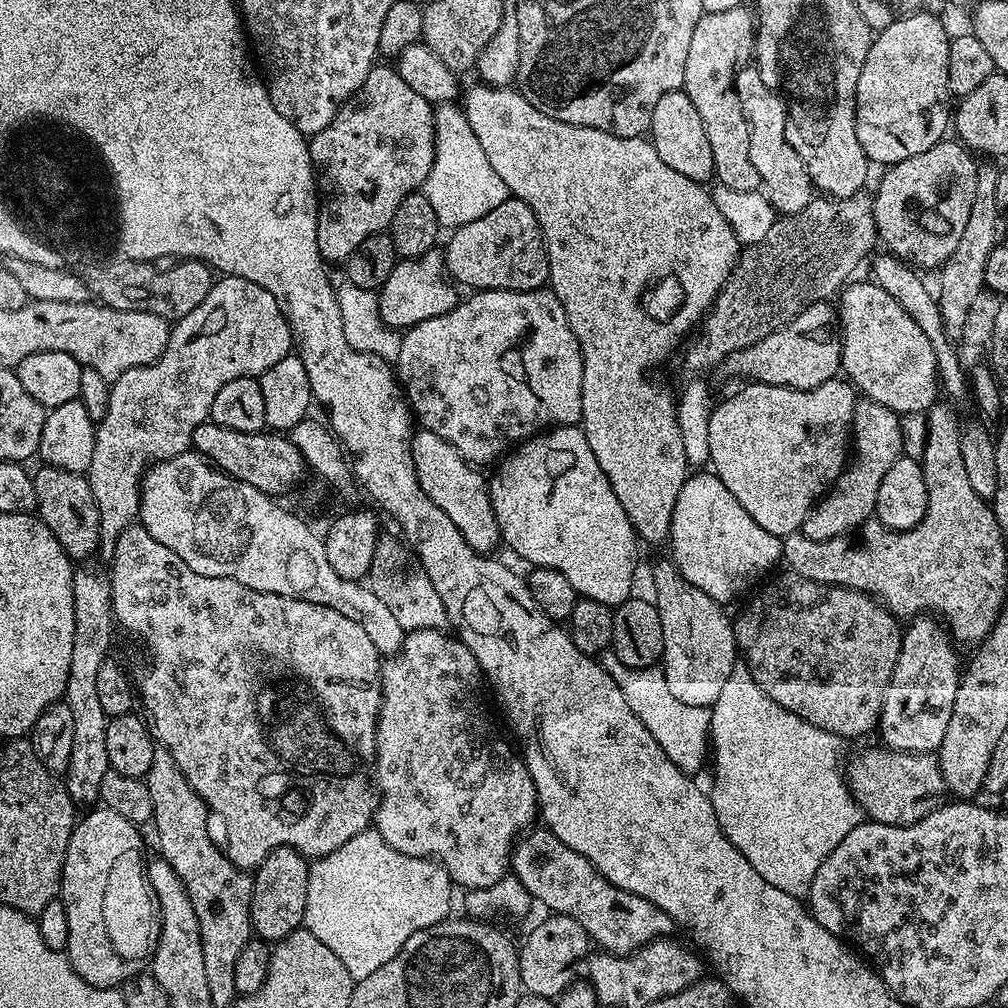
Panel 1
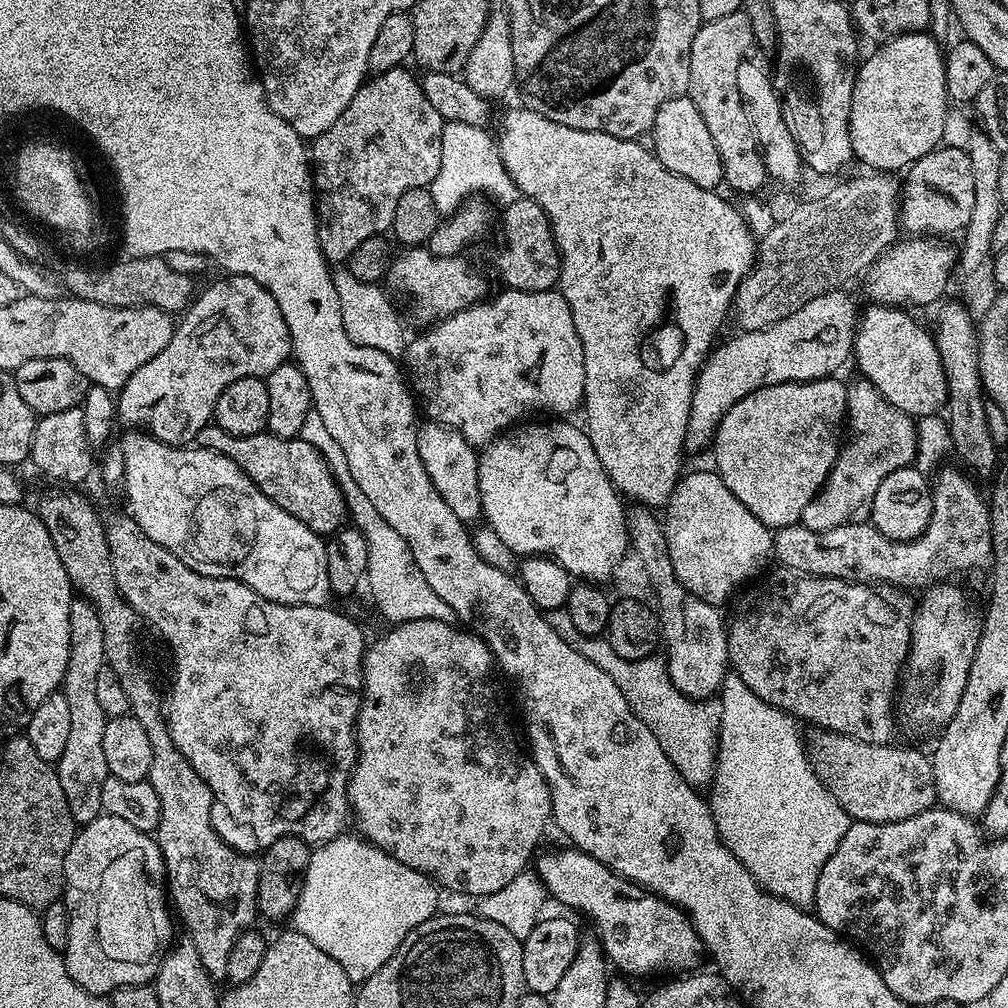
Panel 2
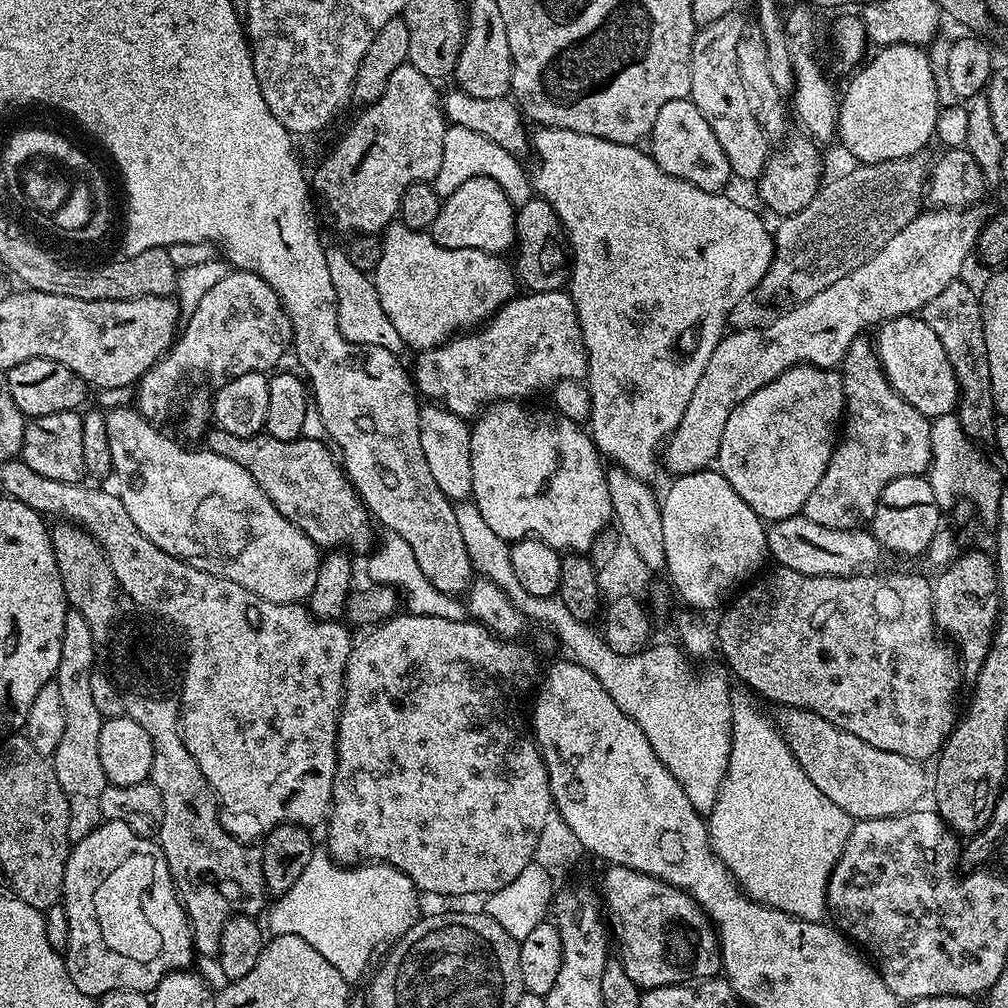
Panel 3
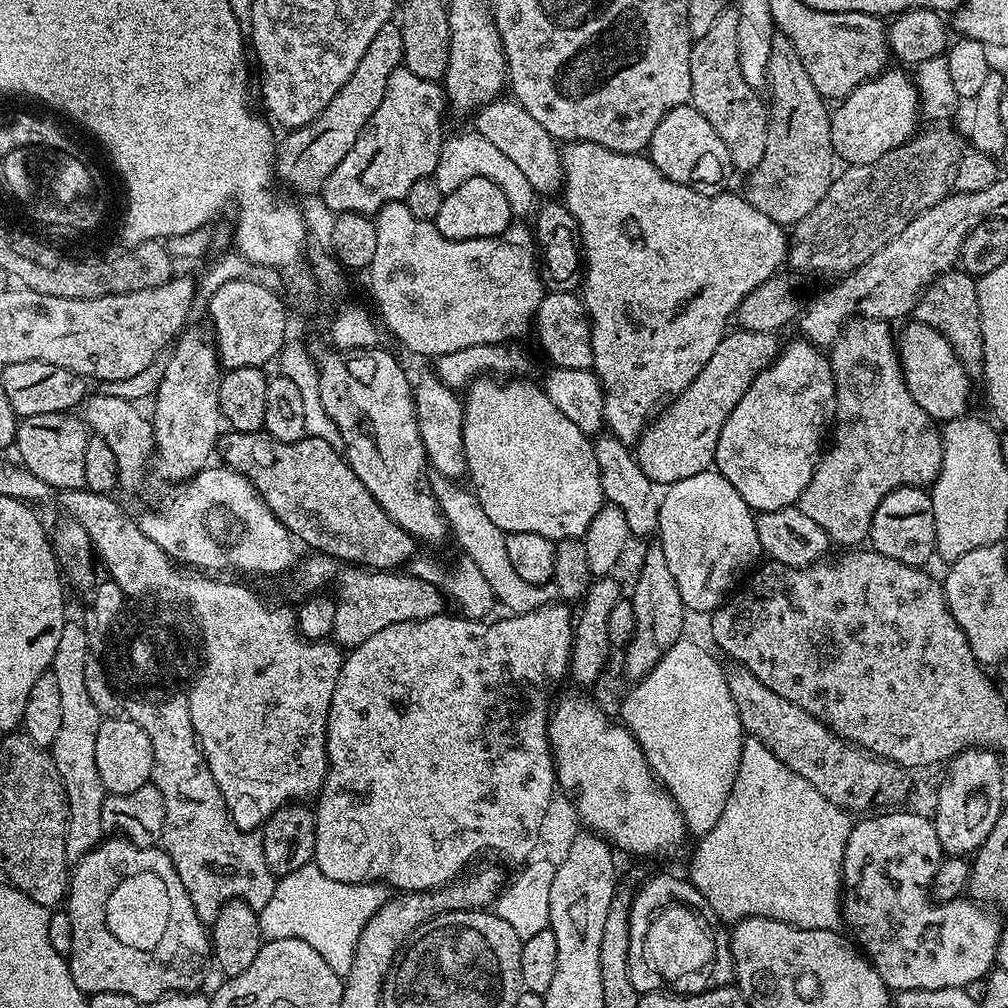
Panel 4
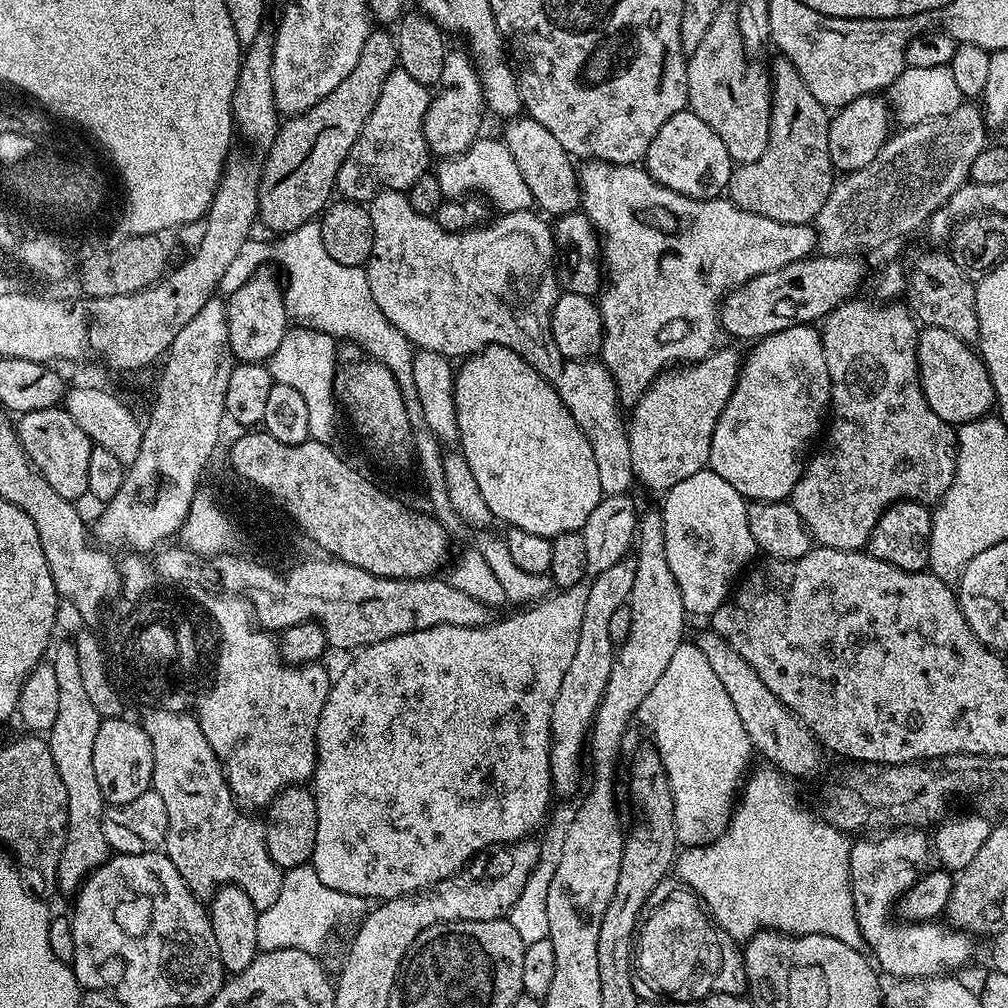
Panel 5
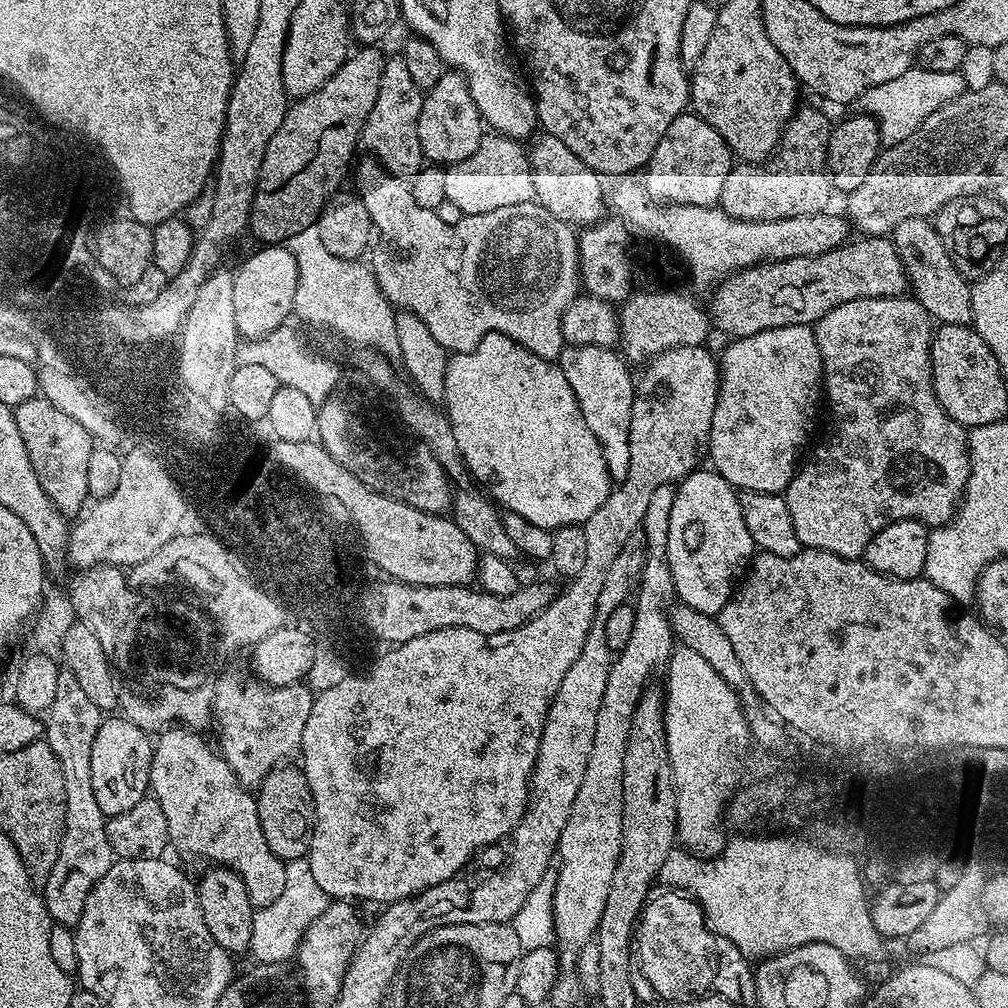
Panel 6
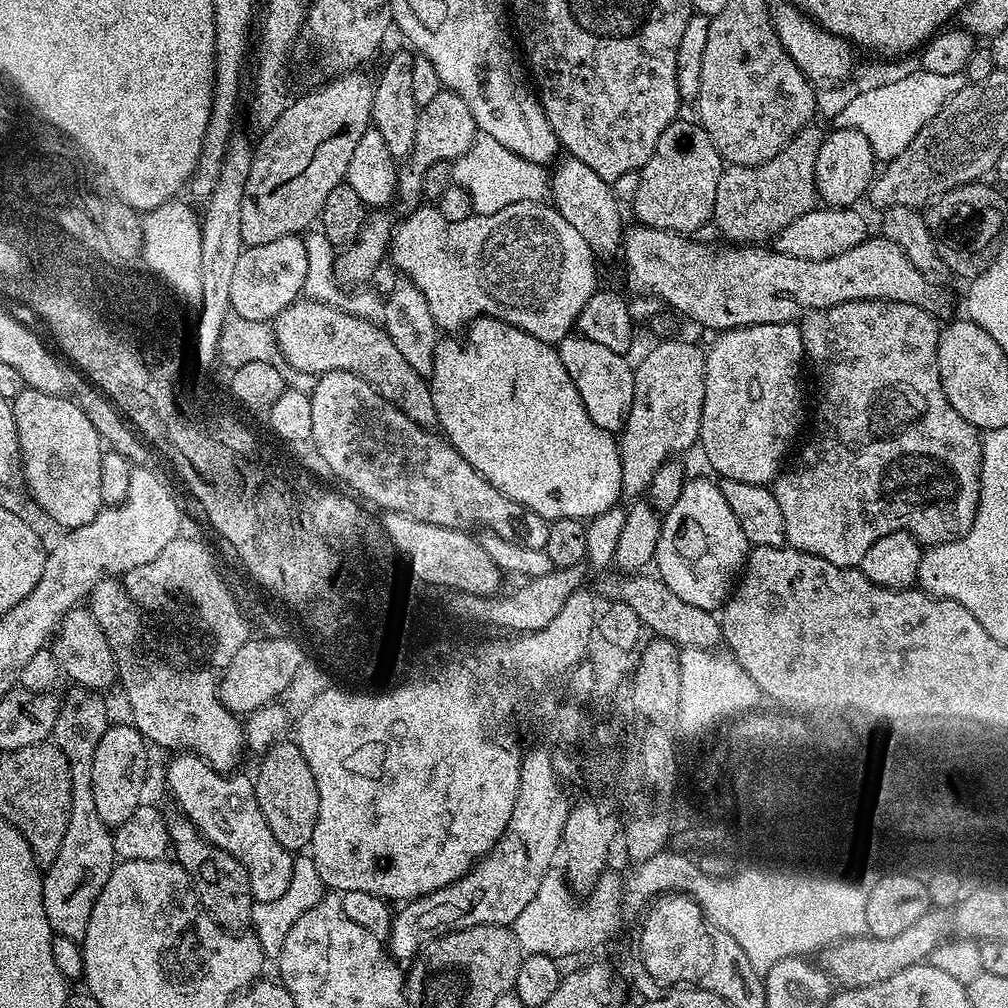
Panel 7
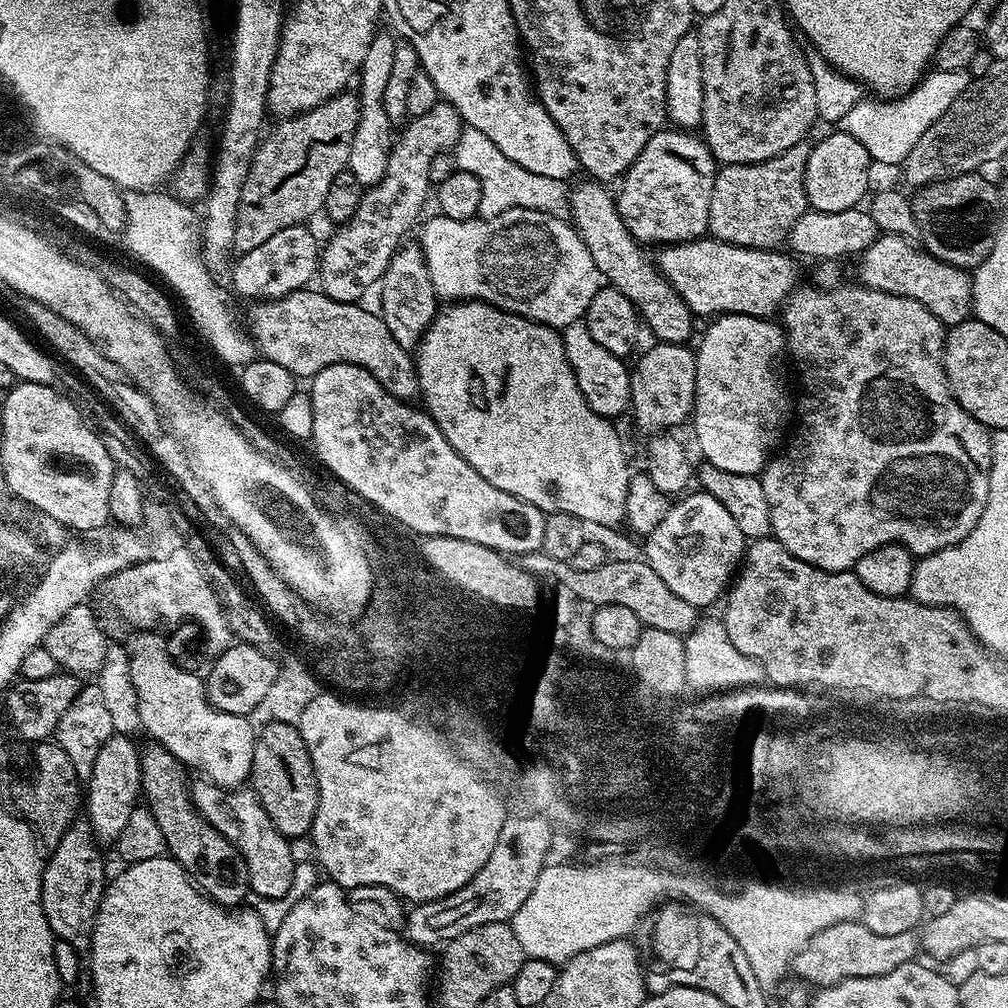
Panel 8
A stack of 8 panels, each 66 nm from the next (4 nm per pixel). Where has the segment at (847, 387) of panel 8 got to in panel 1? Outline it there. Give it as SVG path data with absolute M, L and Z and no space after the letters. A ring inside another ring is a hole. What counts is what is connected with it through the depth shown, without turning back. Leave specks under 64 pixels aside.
M867 398L857 399L852 415L850 444L854 455L844 471L840 473L840 477L806 514L802 529L806 538L829 540L848 536L873 519L878 486L882 478L886 478L886 470L894 466L894 462L904 451L900 422L901 417L894 410Z

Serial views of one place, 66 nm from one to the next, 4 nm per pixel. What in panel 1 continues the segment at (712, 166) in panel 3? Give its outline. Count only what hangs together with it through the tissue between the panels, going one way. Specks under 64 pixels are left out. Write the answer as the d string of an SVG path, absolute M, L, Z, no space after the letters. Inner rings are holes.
M683 90L662 94L658 98L658 106L654 106L650 139L654 150L658 150L658 158L670 166L670 170L678 170L678 174L690 178L694 182L707 185L715 177L714 154L710 150L710 142L706 138L706 130L702 127L702 118L698 118L698 110L694 110L694 102Z

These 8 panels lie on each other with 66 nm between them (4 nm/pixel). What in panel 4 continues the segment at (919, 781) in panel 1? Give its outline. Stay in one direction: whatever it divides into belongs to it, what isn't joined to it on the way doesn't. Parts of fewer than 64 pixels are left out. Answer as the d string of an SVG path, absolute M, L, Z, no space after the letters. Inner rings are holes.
M733 663L731 667L732 669L729 667L726 672L730 686L730 698L738 710L740 725L743 726L745 733L751 739L766 745L774 754L774 758L778 758L778 762L782 762L790 770L794 770L794 774L802 774L802 778L806 778L806 782L810 782L810 786L814 786L814 790L818 790L818 794L830 798L830 802L834 802L834 806L843 808L849 814L864 814L871 809L868 807L879 796L882 803L888 804L884 806L895 805L892 804L895 800L907 798L908 791L912 788L912 780L908 777L911 775L900 765L892 764L888 760L881 760L880 757L873 756L865 748L859 748L858 745L851 744L848 740L837 736L821 720L806 714L806 710L802 710L802 706L794 706L794 702L786 702L786 698L774 694L774 690L770 690L770 686L762 686L762 682L758 682L758 678L754 678L754 674L750 674L750 670L746 670L741 664Z

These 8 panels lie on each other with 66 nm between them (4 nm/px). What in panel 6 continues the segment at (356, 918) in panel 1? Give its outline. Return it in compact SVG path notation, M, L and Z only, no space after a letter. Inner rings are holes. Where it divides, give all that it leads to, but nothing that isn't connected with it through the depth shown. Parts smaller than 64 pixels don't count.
M307 859L289 860L286 863L286 887L276 901L270 906L256 909L254 914L254 931L250 938L248 952L256 959L257 965L275 964L284 966L287 960L291 961L308 927L320 914L328 909L330 897L318 886L311 872Z

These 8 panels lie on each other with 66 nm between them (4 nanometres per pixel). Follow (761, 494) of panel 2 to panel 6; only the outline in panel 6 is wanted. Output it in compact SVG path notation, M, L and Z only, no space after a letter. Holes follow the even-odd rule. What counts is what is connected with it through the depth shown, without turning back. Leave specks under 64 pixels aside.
M791 324L762 330L762 334L737 336L728 342L724 353L719 353L718 363L720 389L710 422L707 459L709 456L714 471L740 492L783 493L796 473L800 451L816 424L816 411L822 408L824 367L815 333L807 324Z

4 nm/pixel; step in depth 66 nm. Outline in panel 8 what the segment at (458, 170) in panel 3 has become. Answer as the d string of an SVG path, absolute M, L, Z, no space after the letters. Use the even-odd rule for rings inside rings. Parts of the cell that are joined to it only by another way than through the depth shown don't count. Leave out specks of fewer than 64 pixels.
M461 127L460 137L454 149L456 167L459 171L474 174L474 178L480 180L482 186L482 202L480 203L479 215L483 218L494 218L511 208L533 208L553 214L560 214L567 209L569 189L565 181L554 178L542 178L542 174L530 174L530 170L522 170L482 130Z

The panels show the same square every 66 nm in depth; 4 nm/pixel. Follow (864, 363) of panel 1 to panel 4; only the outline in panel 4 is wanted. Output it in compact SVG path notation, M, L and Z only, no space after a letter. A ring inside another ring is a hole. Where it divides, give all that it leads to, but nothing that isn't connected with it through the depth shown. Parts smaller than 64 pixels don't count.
M919 322L908 323L898 332L898 351L910 398L914 398L914 402L922 406L922 410L926 410L926 414L937 422L947 422L965 415L969 411L968 399L972 396L973 381L965 370L964 363L960 361L958 354L954 354L950 342L946 342L946 338L938 334L938 330Z

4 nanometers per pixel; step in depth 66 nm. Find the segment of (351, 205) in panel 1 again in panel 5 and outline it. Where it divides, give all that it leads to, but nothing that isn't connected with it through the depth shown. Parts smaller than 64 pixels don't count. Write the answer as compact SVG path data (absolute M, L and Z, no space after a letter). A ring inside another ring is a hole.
M397 66L388 75L370 118L366 118L336 175L335 191L343 199L368 202L380 192L407 193L412 184L429 171L424 119L431 102L429 85L410 78L404 68Z

